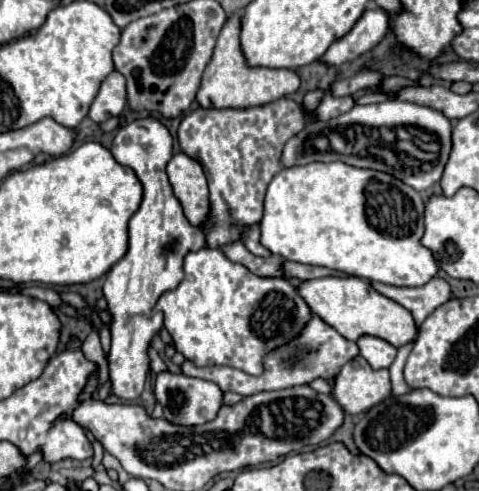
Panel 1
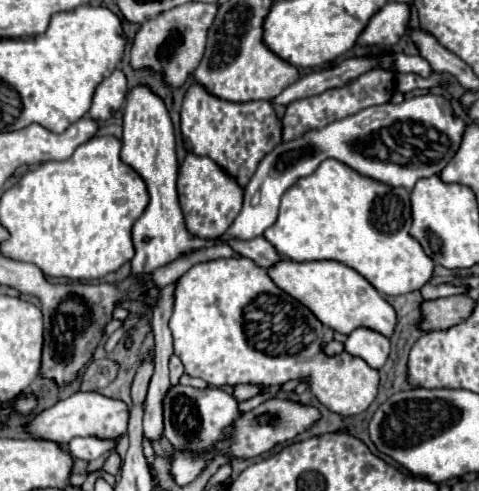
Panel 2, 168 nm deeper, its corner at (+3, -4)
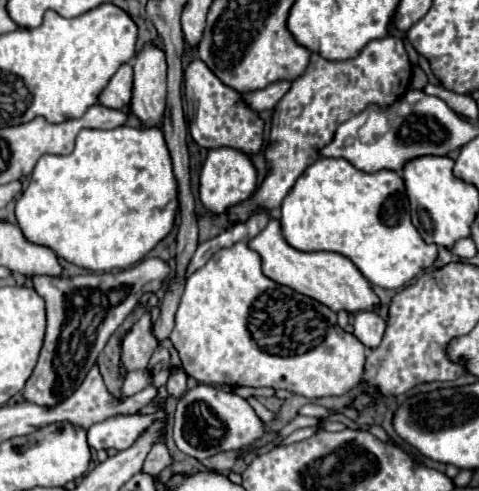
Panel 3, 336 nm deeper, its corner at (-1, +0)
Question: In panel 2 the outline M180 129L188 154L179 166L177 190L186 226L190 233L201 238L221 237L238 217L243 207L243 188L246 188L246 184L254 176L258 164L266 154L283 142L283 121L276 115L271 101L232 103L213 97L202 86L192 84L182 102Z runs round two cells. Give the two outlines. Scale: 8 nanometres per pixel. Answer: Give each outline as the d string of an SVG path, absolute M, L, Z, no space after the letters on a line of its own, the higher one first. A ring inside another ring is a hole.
M192 84L186 92L180 110L180 129L182 141L188 154L208 157L216 163L229 177L233 177L239 187L246 188L258 164L266 154L283 142L283 121L273 107L273 102L267 100L247 101L246 103L232 103L209 95L198 84Z
M187 154L179 166L177 190L188 231L198 237L221 237L234 223L243 207L243 188L212 159Z

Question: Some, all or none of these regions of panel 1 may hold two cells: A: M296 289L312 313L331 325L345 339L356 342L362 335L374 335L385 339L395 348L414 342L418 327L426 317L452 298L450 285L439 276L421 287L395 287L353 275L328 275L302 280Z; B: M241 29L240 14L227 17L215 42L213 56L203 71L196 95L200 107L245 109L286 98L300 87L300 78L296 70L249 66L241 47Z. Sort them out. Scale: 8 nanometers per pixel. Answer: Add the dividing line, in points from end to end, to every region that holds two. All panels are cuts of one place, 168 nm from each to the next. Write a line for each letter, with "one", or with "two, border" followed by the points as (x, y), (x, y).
A: two, border (371, 282), (370, 284), (378, 292), (392, 298), (403, 306), (410, 313), (417, 327)
B: one

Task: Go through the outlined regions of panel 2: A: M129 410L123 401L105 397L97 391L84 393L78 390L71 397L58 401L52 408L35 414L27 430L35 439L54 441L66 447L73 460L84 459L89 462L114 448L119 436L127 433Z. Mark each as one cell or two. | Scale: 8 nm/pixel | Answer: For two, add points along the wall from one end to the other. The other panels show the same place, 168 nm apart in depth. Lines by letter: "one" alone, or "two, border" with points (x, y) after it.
A: two, border (115, 441), (96, 436), (74, 436), (66, 446)

